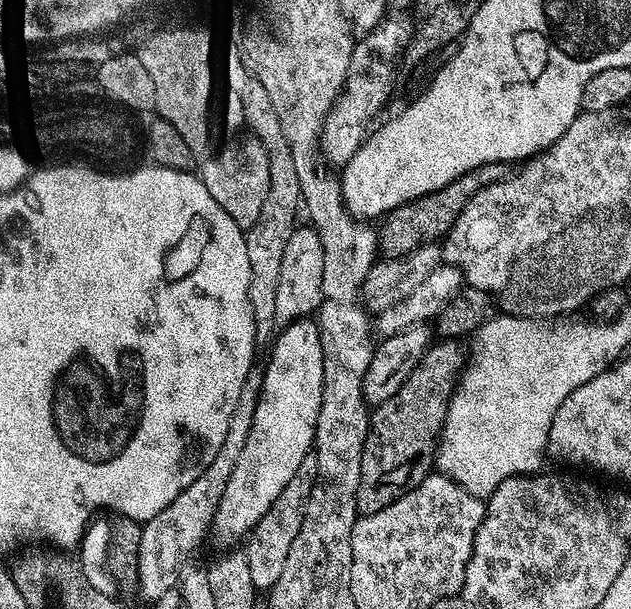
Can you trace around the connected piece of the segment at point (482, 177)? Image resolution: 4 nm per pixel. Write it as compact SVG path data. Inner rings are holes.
M483 164L473 172L467 172L454 182L450 182L442 188L430 194L412 200L408 204L398 206L395 210L383 217L378 228L378 252L381 257L398 260L403 256L418 250L427 244L435 244L441 238L447 236L448 231L454 226L458 214L466 210L466 204L478 190L490 186L494 182L503 180L506 168L503 164Z

